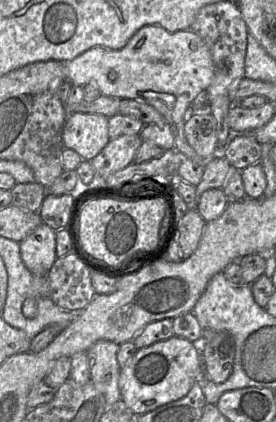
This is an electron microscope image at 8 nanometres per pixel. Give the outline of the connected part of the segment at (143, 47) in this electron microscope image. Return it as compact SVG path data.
M146 25L122 49L95 46L65 62L64 71L72 85L93 84L102 95L134 99L152 106L170 127L174 148L195 162L203 162L188 144L184 125L194 103L205 96L212 83L214 66L205 41L192 30L168 32L158 25Z

